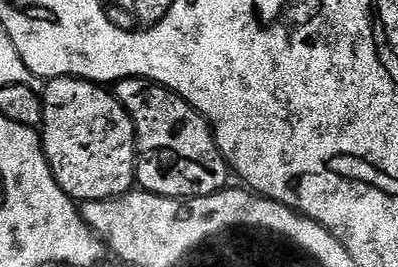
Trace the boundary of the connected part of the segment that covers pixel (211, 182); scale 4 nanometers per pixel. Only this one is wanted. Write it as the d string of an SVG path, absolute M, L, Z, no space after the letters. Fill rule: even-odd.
M136 78L117 81L115 95L127 110L137 135L136 183L144 191L178 198L210 196L230 183L229 163L219 150L209 121L182 96L151 80Z

